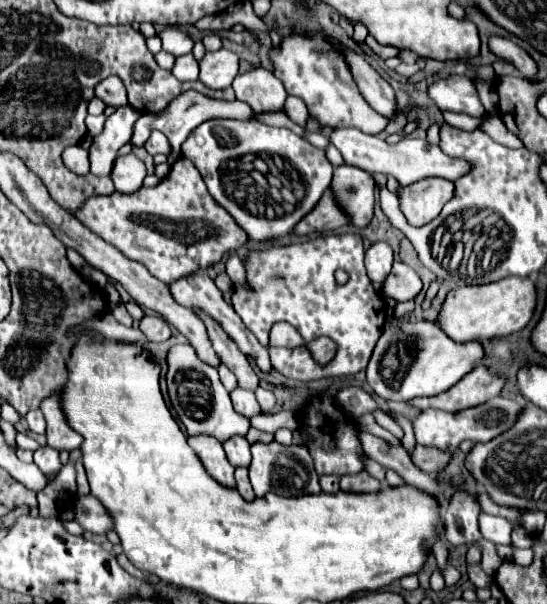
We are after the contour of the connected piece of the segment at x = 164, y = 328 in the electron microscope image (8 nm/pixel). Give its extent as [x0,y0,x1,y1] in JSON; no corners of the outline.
[140,315,170,341]

